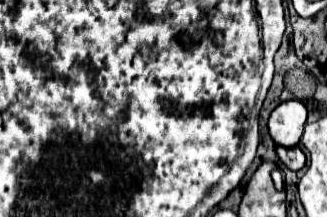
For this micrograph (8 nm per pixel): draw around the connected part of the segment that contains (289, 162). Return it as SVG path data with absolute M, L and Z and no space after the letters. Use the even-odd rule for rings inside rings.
M276 147L276 155L292 171L300 171L304 167L304 163L306 163L306 157L304 157L304 153L302 153L300 147L292 147L292 149Z

